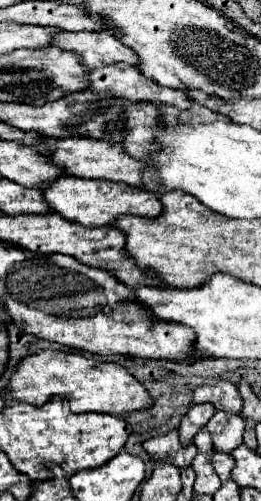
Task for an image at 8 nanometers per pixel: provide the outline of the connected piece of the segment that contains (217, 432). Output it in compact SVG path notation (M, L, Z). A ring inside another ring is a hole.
M217 411L207 423L207 429L213 437L215 451L233 453L233 449L237 449L243 443L245 423L239 415L227 415L225 411Z

